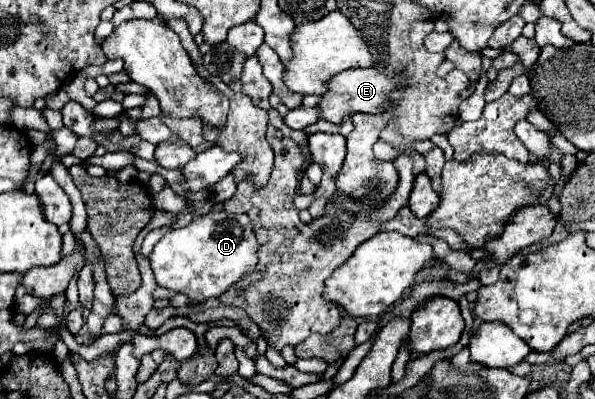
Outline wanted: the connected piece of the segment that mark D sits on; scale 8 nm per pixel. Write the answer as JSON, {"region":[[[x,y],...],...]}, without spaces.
{"region":[[[221,210],[221,212],[215,212],[215,214],[193,218],[193,222],[187,224],[185,228],[169,230],[155,244],[149,260],[151,260],[151,268],[153,268],[153,274],[155,274],[155,280],[157,280],[159,286],[175,290],[175,292],[183,292],[183,294],[189,296],[189,300],[205,302],[207,298],[221,296],[229,286],[237,284],[243,276],[257,270],[259,246],[261,244],[255,238],[249,216],[245,216],[245,214],[227,214],[225,210]]]}

